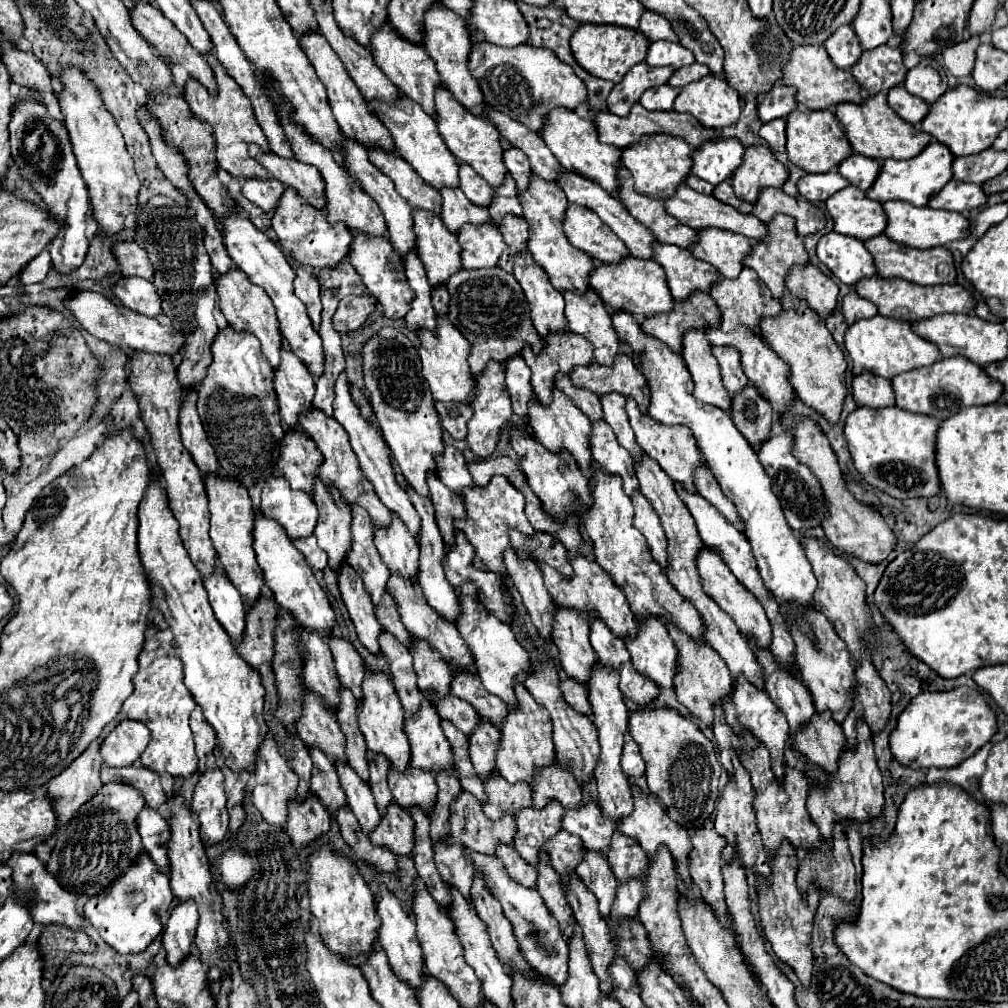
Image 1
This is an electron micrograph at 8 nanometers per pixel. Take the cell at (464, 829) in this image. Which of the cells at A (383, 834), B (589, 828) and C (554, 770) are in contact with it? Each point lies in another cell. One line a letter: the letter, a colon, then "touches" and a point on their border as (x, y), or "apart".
A: apart
B: apart
C: apart

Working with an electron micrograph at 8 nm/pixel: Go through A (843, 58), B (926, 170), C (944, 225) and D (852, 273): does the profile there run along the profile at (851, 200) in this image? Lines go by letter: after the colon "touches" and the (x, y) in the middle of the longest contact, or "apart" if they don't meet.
A: apart
B: touches (872, 198)
C: touches (886, 216)
D: touches (848, 235)

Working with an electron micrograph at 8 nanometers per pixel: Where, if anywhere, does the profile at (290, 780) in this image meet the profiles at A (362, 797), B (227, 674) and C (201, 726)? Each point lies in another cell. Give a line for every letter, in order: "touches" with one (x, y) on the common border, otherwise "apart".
A: apart
B: touches (258, 750)
C: apart

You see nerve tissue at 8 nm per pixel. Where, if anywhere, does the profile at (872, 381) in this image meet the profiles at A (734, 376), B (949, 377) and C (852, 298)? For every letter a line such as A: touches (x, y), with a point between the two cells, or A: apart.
A: apart
B: touches (893, 392)
C: apart

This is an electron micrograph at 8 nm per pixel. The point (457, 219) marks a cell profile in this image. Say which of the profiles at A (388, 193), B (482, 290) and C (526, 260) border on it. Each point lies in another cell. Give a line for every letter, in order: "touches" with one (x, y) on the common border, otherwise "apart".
A: apart
B: apart
C: apart

